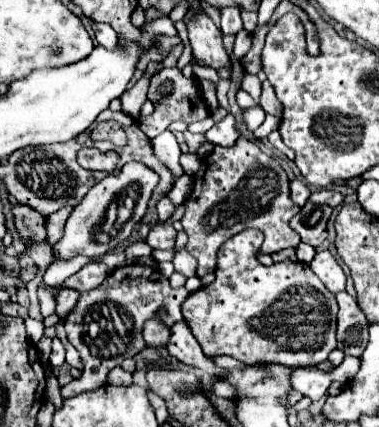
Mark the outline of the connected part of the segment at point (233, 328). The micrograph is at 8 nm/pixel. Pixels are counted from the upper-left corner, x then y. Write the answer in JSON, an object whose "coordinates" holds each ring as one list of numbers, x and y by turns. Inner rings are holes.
{"coordinates":[[246,229,222,245,218,253,216,281,190,293,182,303,182,315,192,335,200,343,206,357,230,355,246,365,278,363,288,367,316,367,324,363,330,351,336,349,336,297,304,263,282,261,270,267,256,259,256,251,262,245,262,233,258,229]]}

